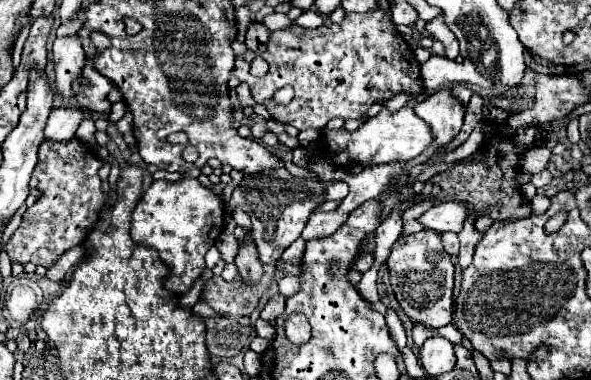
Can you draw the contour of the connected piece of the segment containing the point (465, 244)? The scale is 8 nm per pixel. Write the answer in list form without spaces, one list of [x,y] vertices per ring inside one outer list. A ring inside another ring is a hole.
[[[470,214],[468,220],[464,222],[464,230],[458,234],[458,238],[460,238],[460,254],[458,254],[458,262],[460,262],[462,268],[466,268],[466,266],[472,262],[474,248],[476,248],[476,244],[480,242],[480,238],[484,236],[482,232],[478,232],[478,230],[474,228],[476,218],[478,218],[478,216]]]

